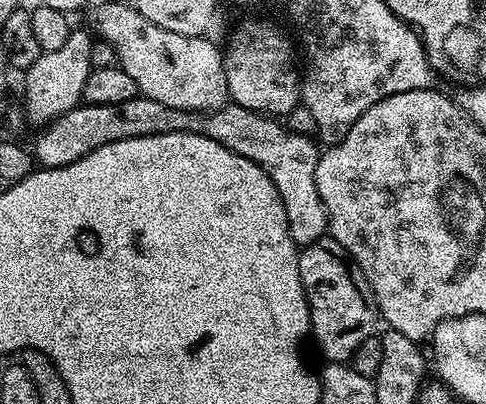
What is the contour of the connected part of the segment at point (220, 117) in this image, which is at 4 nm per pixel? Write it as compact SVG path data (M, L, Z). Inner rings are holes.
M117 64L103 69L91 68L88 75L88 83L84 83L82 101L72 111L68 111L63 117L49 122L46 129L32 144L32 152L39 166L55 169L64 167L68 163L76 163L84 155L104 147L108 143L120 143L124 139L140 139L144 135L168 135L169 133L199 133L208 139L216 139L228 151L236 151L243 161L256 163L266 176L272 179L274 191L282 200L282 216L288 219L288 235L292 235L294 244L301 247L316 243L320 238L327 236L330 224L324 203L320 199L320 191L316 191L316 163L320 156L320 145L317 140L305 137L302 133L293 133L281 125L281 120L270 115L257 113L254 109L240 107L233 103L227 103L220 109L214 109L210 113L193 113L182 111L176 107L168 107L165 103L156 103L156 99L148 99L139 95L136 83L132 81L132 75L128 75Z

